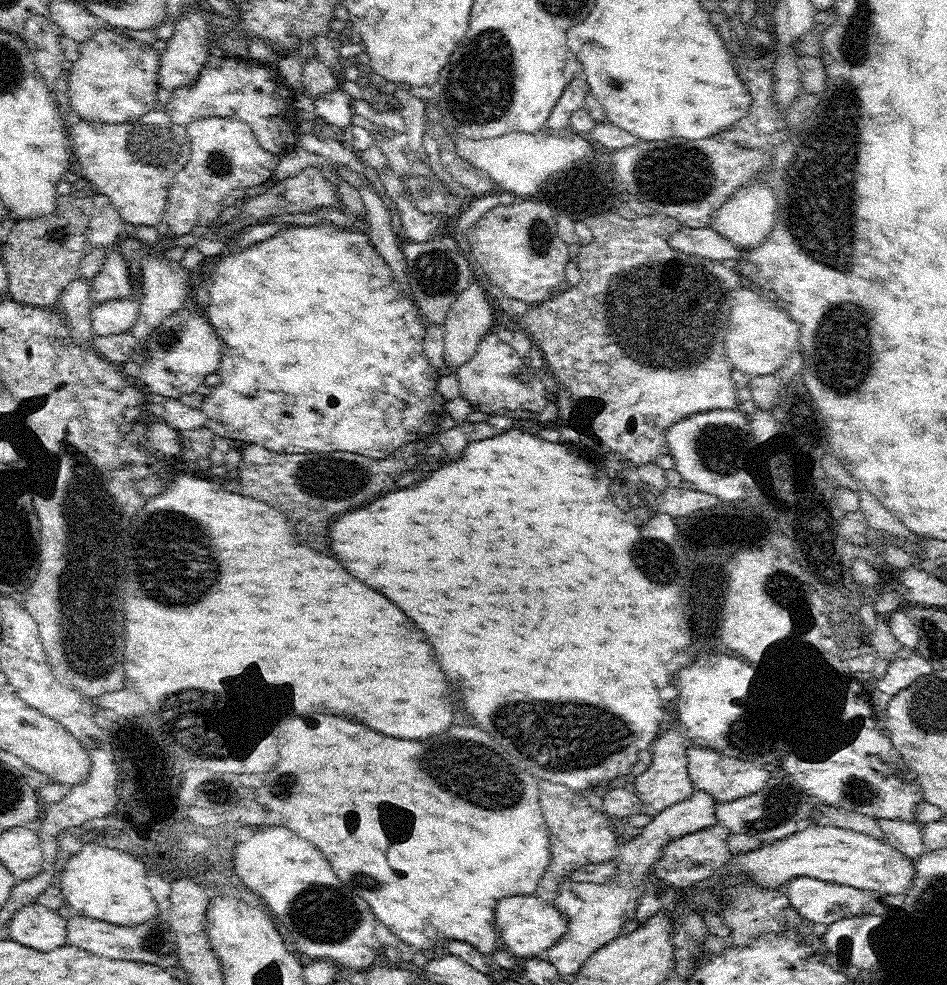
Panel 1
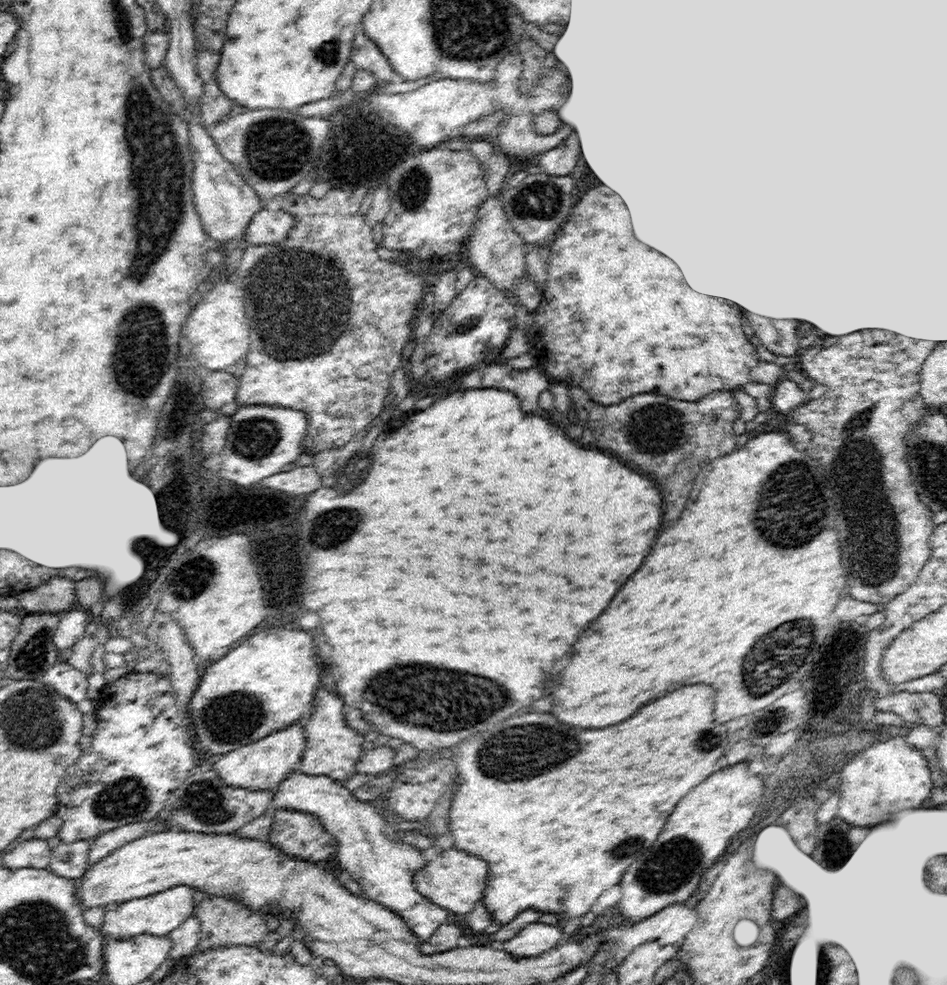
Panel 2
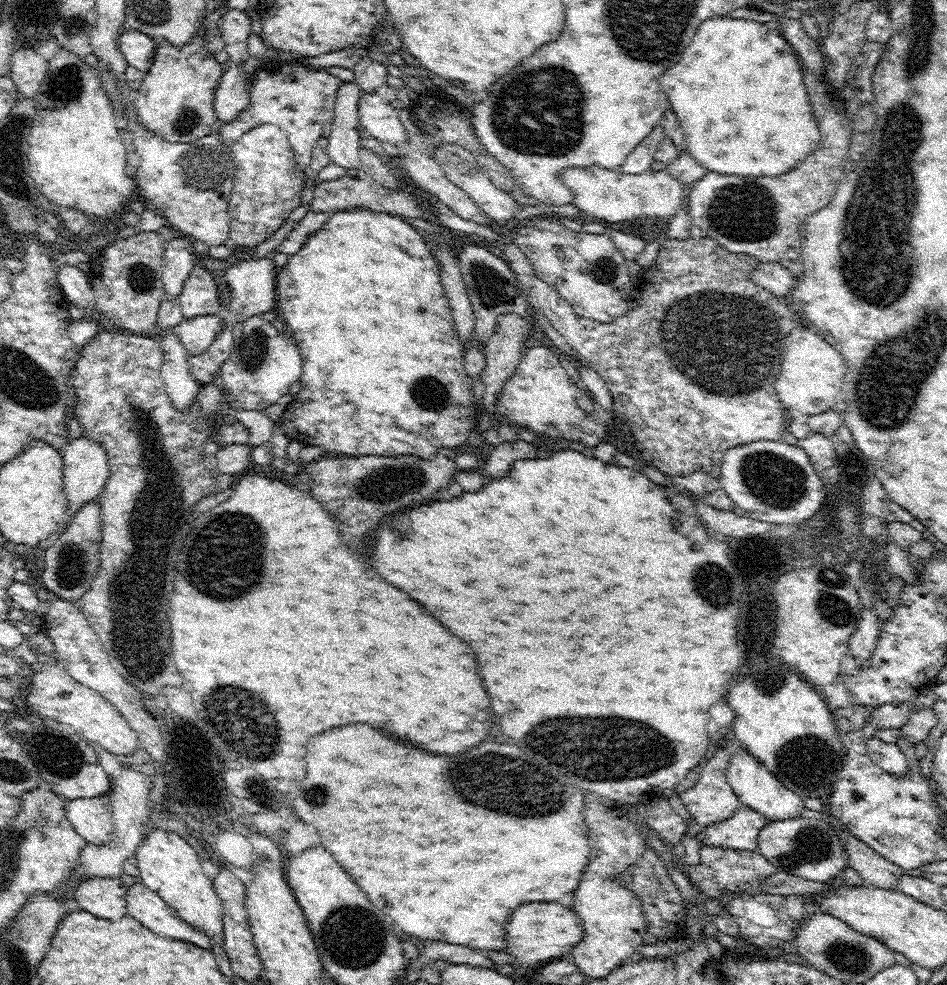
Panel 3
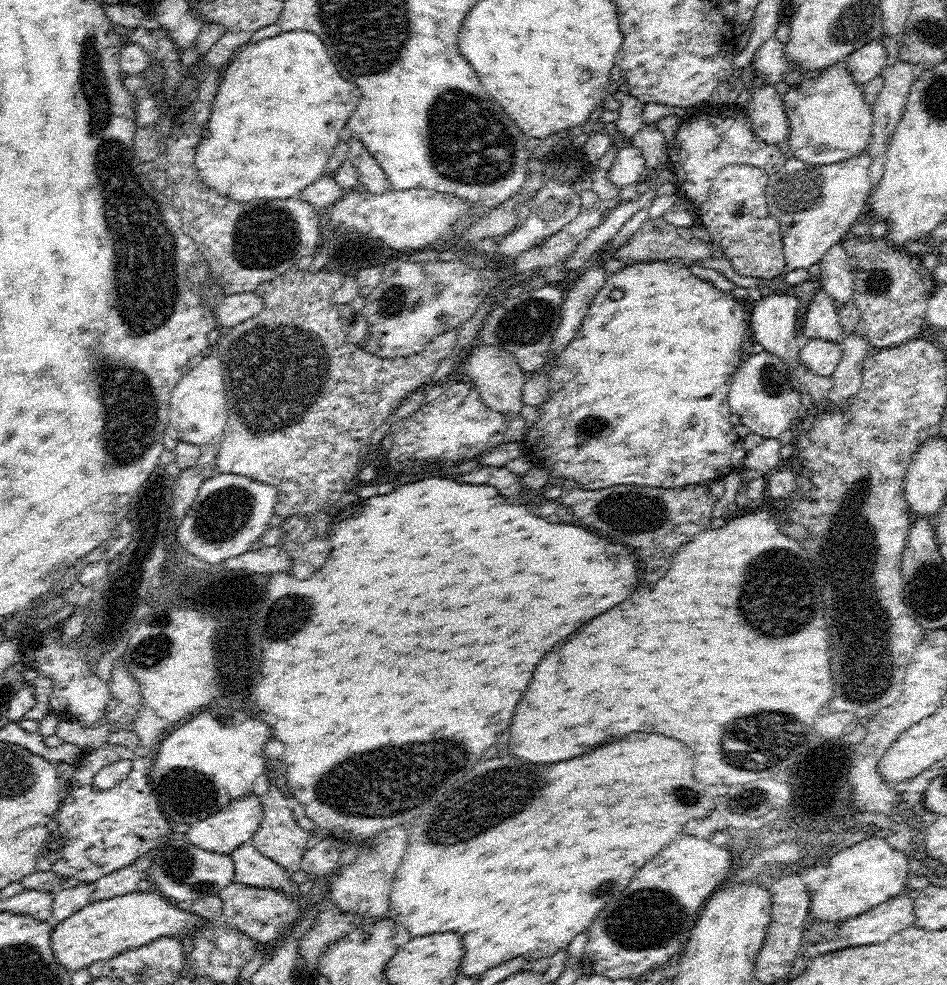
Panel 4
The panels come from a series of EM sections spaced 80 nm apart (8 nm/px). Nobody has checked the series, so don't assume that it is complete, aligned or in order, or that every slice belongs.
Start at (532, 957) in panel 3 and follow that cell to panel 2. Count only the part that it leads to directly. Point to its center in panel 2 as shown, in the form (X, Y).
(455, 881)

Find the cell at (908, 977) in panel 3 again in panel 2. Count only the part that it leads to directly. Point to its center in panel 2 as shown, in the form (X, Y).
(131, 960)

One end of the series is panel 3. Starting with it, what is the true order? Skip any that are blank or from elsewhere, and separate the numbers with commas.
3, 4, 1, 2

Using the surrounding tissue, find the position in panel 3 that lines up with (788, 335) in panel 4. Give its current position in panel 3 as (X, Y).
(234, 309)

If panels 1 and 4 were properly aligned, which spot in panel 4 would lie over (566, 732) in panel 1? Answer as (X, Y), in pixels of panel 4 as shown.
(384, 777)

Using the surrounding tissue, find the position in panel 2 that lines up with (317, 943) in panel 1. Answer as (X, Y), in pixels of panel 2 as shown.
(677, 894)

